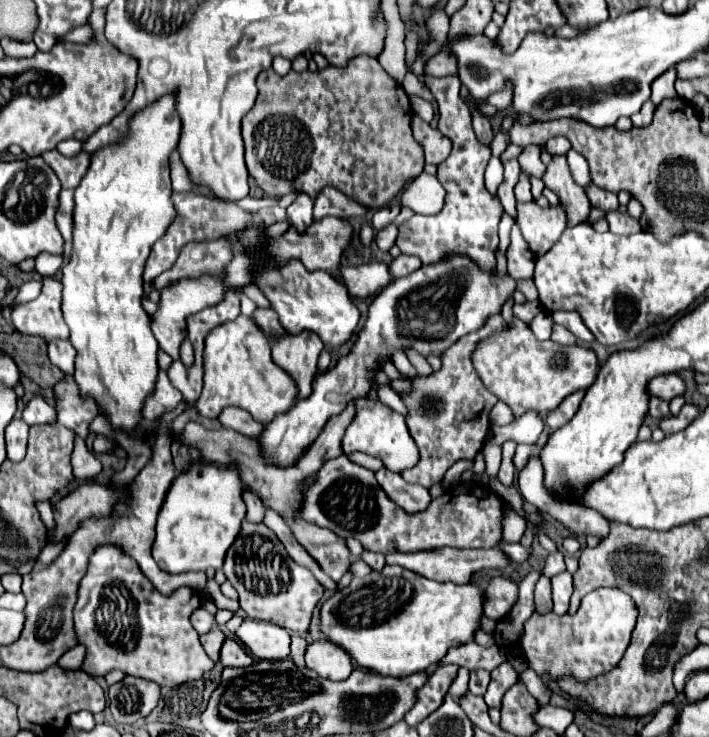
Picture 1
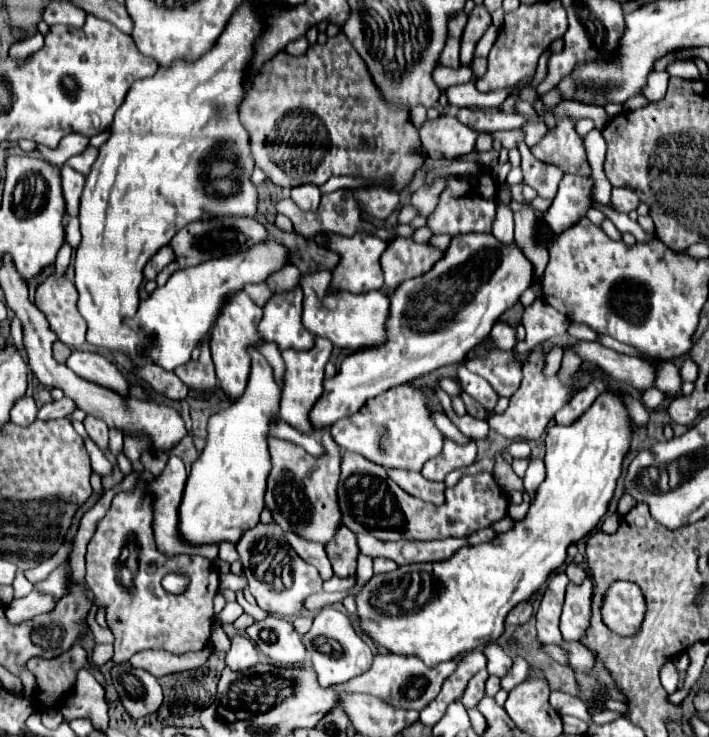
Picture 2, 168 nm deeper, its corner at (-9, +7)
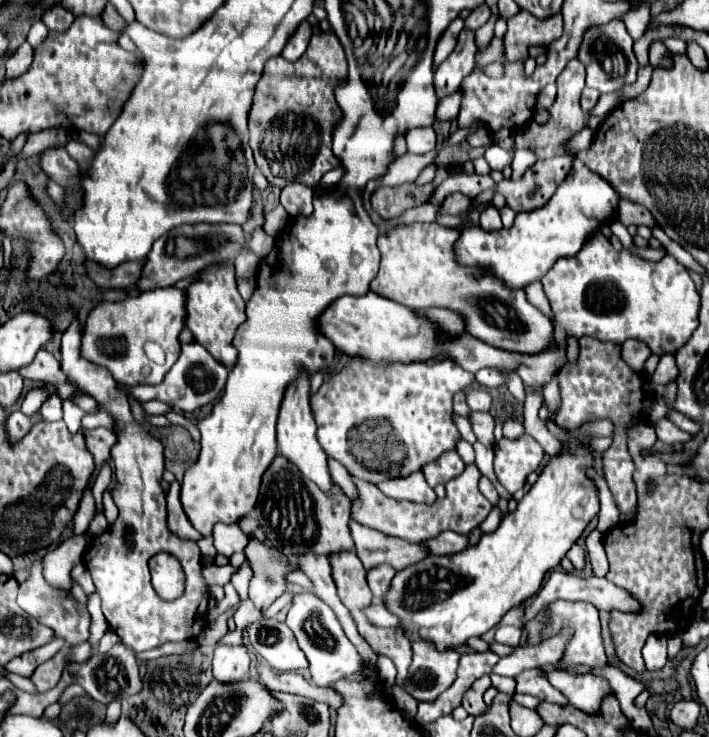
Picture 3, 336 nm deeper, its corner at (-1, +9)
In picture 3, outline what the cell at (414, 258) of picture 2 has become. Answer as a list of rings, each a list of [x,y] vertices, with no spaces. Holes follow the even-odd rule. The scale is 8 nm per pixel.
[[[399,223],[397,227],[377,237],[377,247],[381,251],[381,269],[377,277],[371,281],[369,289],[381,297],[387,297],[391,301],[397,301],[417,311],[425,311],[431,307],[449,309],[463,317],[467,333],[471,333],[473,337],[493,347],[501,347],[505,351],[533,353],[533,351],[543,351],[545,347],[551,347],[551,341],[553,341],[551,321],[527,301],[525,289],[511,289],[489,271],[483,271],[477,267],[463,267],[457,263],[455,241],[459,237],[461,237],[459,229],[445,227],[439,223],[407,223],[407,225]]]

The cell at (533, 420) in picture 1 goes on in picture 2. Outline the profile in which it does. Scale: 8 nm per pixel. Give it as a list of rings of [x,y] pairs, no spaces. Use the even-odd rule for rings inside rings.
[[[529,457],[529,467],[523,477],[525,489],[533,495],[537,491],[537,487],[543,483],[543,479],[545,479],[545,463],[537,457]]]

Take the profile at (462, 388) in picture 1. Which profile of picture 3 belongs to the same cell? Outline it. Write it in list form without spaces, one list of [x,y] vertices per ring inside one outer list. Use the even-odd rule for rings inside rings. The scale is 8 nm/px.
[[[449,451],[449,455],[443,455],[437,463],[429,463],[429,467],[423,467],[423,475],[431,487],[445,485],[447,481],[459,477],[465,469],[465,463],[455,451]]]

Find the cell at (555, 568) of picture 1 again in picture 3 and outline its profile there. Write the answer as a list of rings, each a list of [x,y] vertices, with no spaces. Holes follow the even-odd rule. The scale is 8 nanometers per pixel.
[[[553,571],[551,577],[547,579],[547,583],[543,585],[543,589],[537,593],[535,601],[529,603],[523,611],[523,617],[521,617],[521,625],[525,627],[545,605],[549,605],[551,601],[555,599],[567,599],[567,601],[587,601],[587,603],[593,603],[597,609],[601,611],[621,611],[621,613],[631,613],[631,615],[639,615],[641,613],[641,603],[625,589],[609,583],[607,579],[599,579],[599,577],[591,577],[591,579],[583,579],[583,577],[577,577],[573,573],[565,573],[565,571]]]

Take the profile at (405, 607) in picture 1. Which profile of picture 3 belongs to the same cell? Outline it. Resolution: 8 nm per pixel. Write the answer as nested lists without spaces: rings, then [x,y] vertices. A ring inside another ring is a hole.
[[[589,439],[569,441],[569,453],[563,453],[557,459],[551,459],[531,491],[519,501],[513,513],[507,513],[501,519],[497,531],[483,535],[475,547],[467,547],[461,553],[435,557],[429,555],[419,563],[397,571],[391,583],[391,591],[385,599],[387,609],[399,617],[405,633],[419,633],[423,639],[433,641],[437,647],[461,647],[469,637],[481,637],[491,627],[495,627],[501,617],[515,605],[521,605],[525,599],[533,597],[547,571],[555,569],[565,553],[579,539],[587,523],[599,513],[599,499],[593,483],[585,477],[583,467],[591,467],[593,459],[587,451]]]

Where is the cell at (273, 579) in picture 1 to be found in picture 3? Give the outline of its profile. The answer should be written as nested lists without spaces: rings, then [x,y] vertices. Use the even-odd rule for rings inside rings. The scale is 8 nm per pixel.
[[[257,537],[249,539],[245,555],[255,573],[249,585],[249,599],[257,609],[267,609],[285,591],[283,577],[291,573],[289,557],[273,547],[267,547]]]

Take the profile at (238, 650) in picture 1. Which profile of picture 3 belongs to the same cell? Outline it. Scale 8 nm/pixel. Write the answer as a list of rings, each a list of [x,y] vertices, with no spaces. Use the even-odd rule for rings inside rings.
[[[217,647],[213,657],[213,677],[219,683],[237,683],[247,679],[249,653],[245,647]]]

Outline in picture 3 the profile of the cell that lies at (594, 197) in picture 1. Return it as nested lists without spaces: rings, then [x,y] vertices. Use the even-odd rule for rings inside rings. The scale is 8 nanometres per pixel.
[[[621,199],[619,203],[619,221],[629,227],[629,225],[647,225],[649,229],[653,229],[657,225],[655,217],[649,213],[647,207],[639,205],[639,203],[633,203],[633,201],[627,201],[627,199]]]

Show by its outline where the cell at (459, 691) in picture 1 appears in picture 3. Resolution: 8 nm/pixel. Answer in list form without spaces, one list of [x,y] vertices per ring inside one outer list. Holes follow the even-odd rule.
[[[485,677],[485,679],[477,679],[477,683],[473,683],[473,687],[465,693],[463,697],[463,707],[469,715],[483,715],[487,713],[487,703],[483,701],[483,693],[491,687],[491,679]]]

